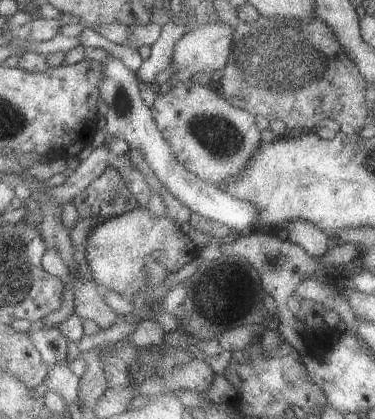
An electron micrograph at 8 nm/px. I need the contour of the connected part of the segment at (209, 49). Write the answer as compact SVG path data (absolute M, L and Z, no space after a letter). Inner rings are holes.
M204 23L186 31L176 39L171 54L169 73L178 70L212 73L227 61L233 40L233 28L228 23Z

